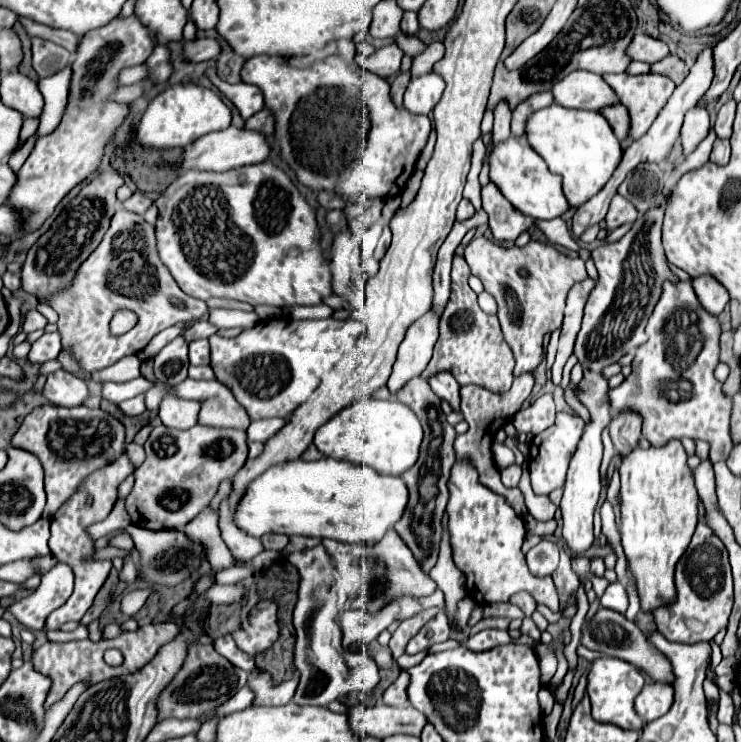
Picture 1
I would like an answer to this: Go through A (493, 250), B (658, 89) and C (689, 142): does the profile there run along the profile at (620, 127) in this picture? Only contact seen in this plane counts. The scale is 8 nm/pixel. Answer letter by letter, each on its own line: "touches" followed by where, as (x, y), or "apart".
A: apart
B: touches (627, 119)
C: apart

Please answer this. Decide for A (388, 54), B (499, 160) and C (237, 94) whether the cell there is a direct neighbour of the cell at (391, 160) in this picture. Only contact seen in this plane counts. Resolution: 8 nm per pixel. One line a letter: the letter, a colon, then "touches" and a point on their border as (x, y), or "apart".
A: touches (367, 70)
B: apart
C: touches (258, 88)

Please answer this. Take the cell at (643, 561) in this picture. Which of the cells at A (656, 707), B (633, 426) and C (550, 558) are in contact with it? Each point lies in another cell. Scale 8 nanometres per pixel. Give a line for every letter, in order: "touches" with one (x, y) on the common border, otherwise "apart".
A: apart
B: touches (629, 452)
C: apart

